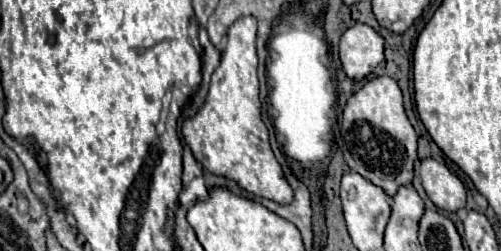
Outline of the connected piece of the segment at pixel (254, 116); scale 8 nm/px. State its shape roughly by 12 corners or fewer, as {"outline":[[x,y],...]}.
{"outline":[[243,16],[183,124],[203,170],[285,206],[293,188],[261,120]]}

